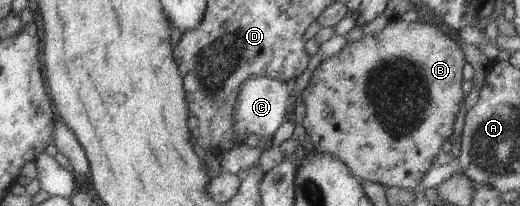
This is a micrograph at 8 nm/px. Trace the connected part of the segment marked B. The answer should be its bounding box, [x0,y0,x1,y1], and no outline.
[299,18,466,190]

